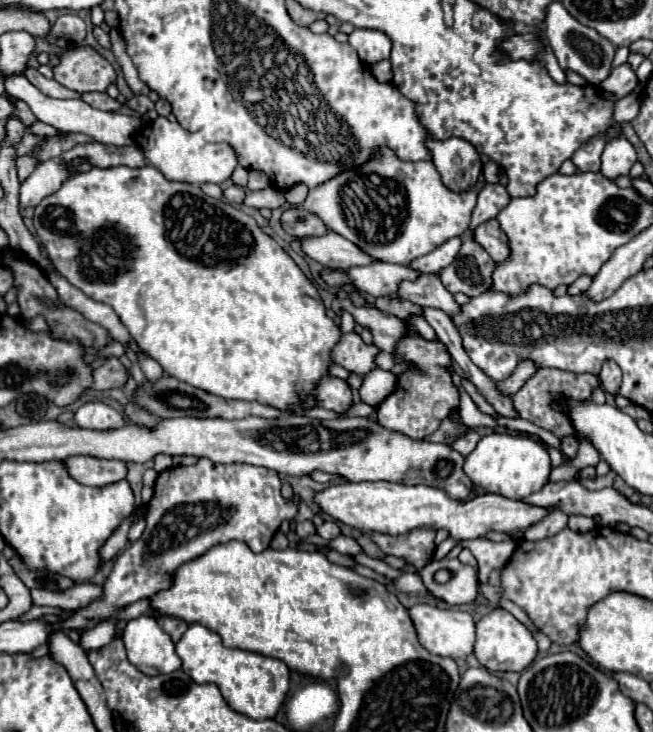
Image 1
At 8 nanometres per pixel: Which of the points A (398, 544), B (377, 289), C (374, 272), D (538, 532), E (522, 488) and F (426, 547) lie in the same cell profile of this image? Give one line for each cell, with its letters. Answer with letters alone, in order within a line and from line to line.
A F
B C
D
E

